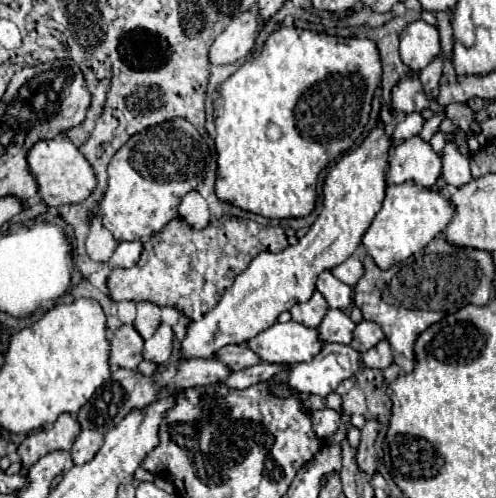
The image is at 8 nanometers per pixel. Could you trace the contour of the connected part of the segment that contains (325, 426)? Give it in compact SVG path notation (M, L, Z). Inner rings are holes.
M321 409L321 411L313 411L311 413L311 423L315 429L315 435L319 439L325 439L329 435L333 435L337 431L339 425L339 413L335 413L333 409Z

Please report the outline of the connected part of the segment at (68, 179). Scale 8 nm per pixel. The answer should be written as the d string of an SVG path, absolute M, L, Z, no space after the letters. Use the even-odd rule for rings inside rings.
M65 135L47 139L47 141L37 141L27 151L27 169L35 177L35 183L39 185L41 201L47 207L59 207L65 203L79 203L79 201L87 199L89 193L97 185L91 165Z

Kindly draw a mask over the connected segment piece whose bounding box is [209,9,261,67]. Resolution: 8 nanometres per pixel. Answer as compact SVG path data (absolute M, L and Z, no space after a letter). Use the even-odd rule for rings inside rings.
M255 9L245 11L239 15L239 25L229 25L225 29L225 37L217 37L213 45L209 47L209 61L217 67L235 63L239 57L245 57L253 41L261 29L261 23L257 21Z

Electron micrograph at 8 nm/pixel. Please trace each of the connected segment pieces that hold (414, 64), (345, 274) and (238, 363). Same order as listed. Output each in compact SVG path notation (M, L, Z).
M423 19L409 23L401 33L401 59L411 71L423 71L439 49L439 31Z
M349 257L349 259L343 261L341 265L337 265L331 273L333 273L339 281L343 281L345 285L353 287L353 285L359 281L359 277L363 275L363 265L361 265L361 261L359 261L357 257Z
M225 345L223 349L219 349L219 353L215 353L215 359L223 361L231 371L247 369L251 365L261 363L261 359L243 345Z

